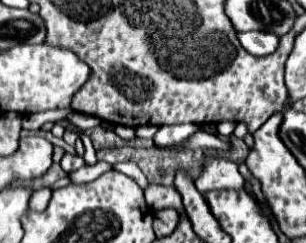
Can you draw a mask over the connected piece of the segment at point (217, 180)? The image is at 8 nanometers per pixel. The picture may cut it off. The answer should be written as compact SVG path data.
M210 156L206 160L206 168L202 168L202 174L194 180L198 192L208 192L208 190L222 190L222 188L242 188L244 178L238 172L238 166L232 160L220 158L220 156Z

